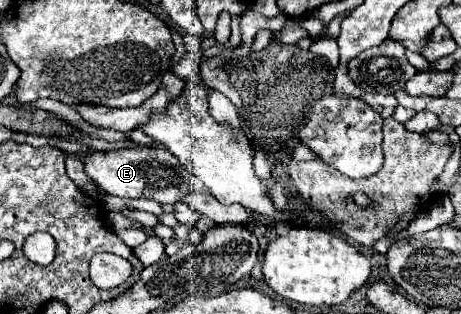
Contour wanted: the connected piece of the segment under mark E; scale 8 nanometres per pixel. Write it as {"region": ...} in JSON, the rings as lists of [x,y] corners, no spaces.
{"region":[[[132,147],[132,149],[118,149],[118,151],[96,151],[88,157],[80,155],[84,161],[84,169],[88,177],[106,193],[116,197],[148,197],[162,205],[174,205],[184,201],[184,197],[194,191],[194,177],[190,177],[190,171],[182,167],[182,163],[166,149],[162,147]]]}

